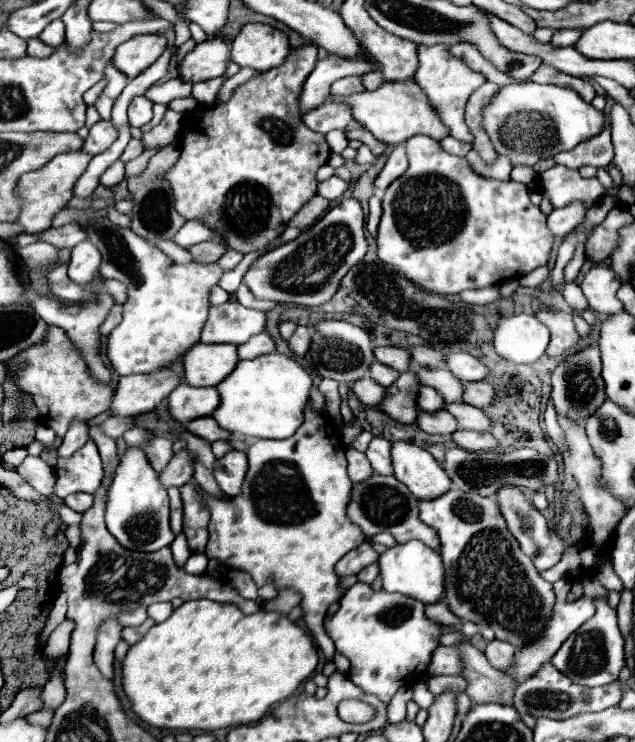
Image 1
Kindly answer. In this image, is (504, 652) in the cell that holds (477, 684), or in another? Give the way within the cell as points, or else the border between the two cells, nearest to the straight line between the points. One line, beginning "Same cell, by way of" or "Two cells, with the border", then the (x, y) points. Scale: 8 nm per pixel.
Two cells, with the border (482, 649), (484, 655), (486, 656), (486, 659), (488, 659), (489, 664), (492, 664), (493, 668), (506, 672)

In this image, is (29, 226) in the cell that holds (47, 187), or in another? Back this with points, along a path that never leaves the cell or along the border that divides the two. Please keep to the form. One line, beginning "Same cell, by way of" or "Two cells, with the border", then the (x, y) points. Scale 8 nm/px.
Same cell, by way of (26, 203)

